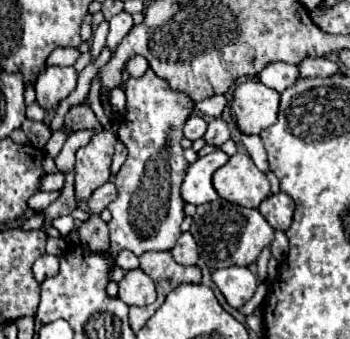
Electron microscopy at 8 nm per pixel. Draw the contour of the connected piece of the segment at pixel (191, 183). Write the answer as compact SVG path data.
M214 150L212 154L206 154L198 158L194 164L190 164L186 178L182 182L182 198L190 204L206 204L218 198L214 186L212 186L212 174L228 162L228 154L222 150Z

